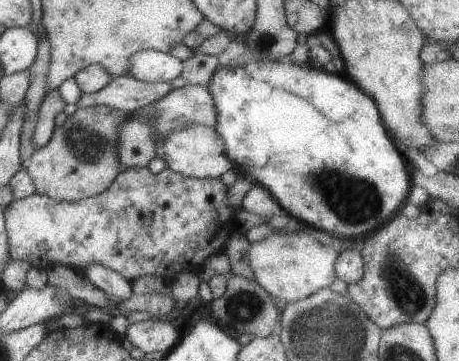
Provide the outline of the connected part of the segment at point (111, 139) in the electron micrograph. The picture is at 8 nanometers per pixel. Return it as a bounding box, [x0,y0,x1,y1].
[25,106,127,201]

